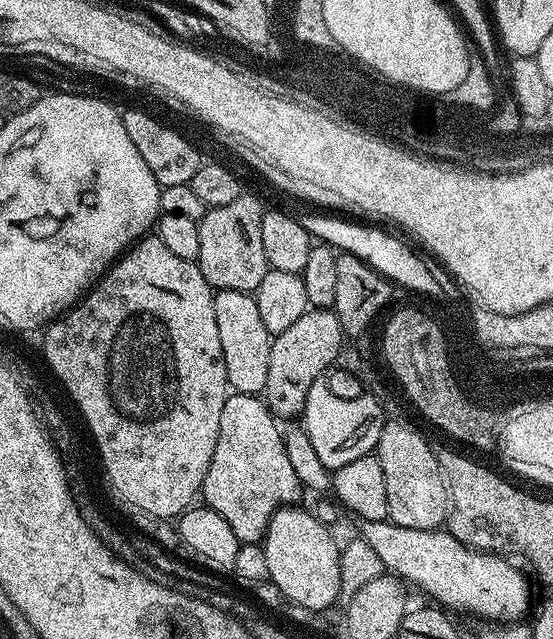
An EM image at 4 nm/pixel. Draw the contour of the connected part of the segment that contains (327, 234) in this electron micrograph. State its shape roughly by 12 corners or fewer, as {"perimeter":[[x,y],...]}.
{"perimeter":[[289,211],[312,239],[351,254],[394,285],[444,295],[403,242],[371,224]]}

